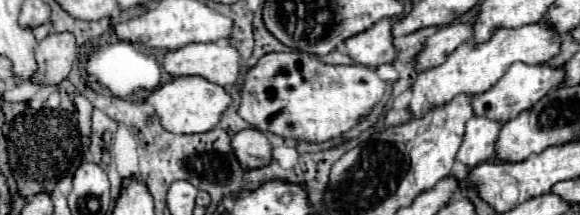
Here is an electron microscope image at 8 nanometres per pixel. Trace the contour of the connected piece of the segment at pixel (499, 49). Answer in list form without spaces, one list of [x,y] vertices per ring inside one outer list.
[[[537,22],[537,24],[513,28],[513,30],[499,28],[485,44],[475,44],[473,40],[469,40],[461,44],[455,52],[451,52],[451,56],[447,56],[447,60],[441,66],[417,74],[411,86],[409,112],[413,114],[413,118],[421,118],[431,108],[449,104],[451,98],[457,94],[469,94],[469,96],[483,94],[487,92],[487,88],[499,82],[499,78],[507,72],[507,68],[513,62],[543,64],[551,60],[557,52],[559,52],[559,36],[545,22]]]

